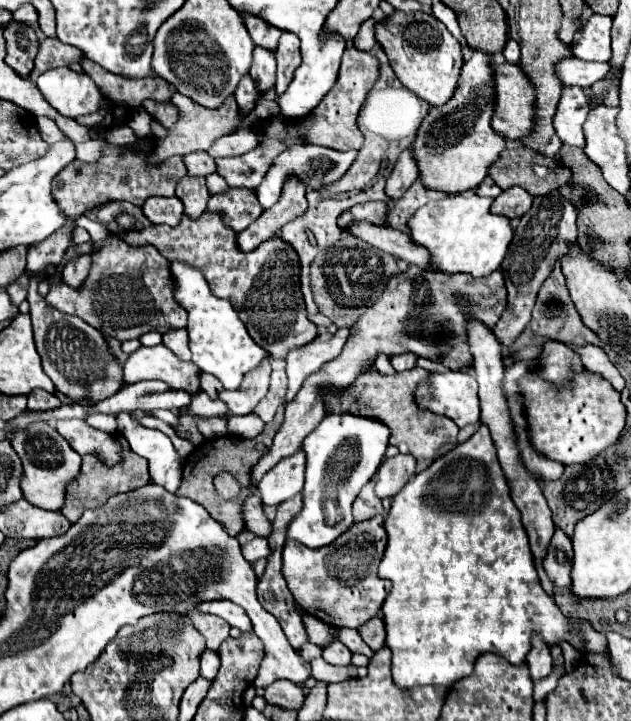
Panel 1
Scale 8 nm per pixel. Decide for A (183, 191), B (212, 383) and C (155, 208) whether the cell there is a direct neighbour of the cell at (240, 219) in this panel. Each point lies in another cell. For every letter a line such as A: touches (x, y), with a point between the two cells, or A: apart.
A: touches (207, 202)
B: apart
C: apart

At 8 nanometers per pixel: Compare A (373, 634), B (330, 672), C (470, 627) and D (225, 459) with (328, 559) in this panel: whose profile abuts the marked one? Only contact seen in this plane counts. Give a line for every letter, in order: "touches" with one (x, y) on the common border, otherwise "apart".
A: touches (367, 621)
B: apart
C: touches (379, 564)
D: apart

